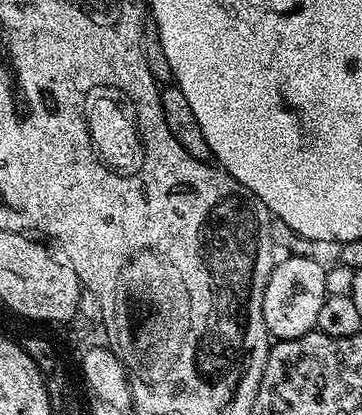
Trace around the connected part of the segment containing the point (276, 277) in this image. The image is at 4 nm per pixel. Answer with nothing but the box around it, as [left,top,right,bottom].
[262,256,326,339]

